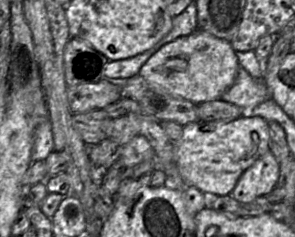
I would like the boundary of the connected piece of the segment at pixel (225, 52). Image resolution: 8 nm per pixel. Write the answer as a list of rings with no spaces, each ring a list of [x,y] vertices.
[[[197,29],[160,48],[144,63],[138,75],[175,98],[199,105],[220,99],[234,84],[239,67],[231,42]]]

